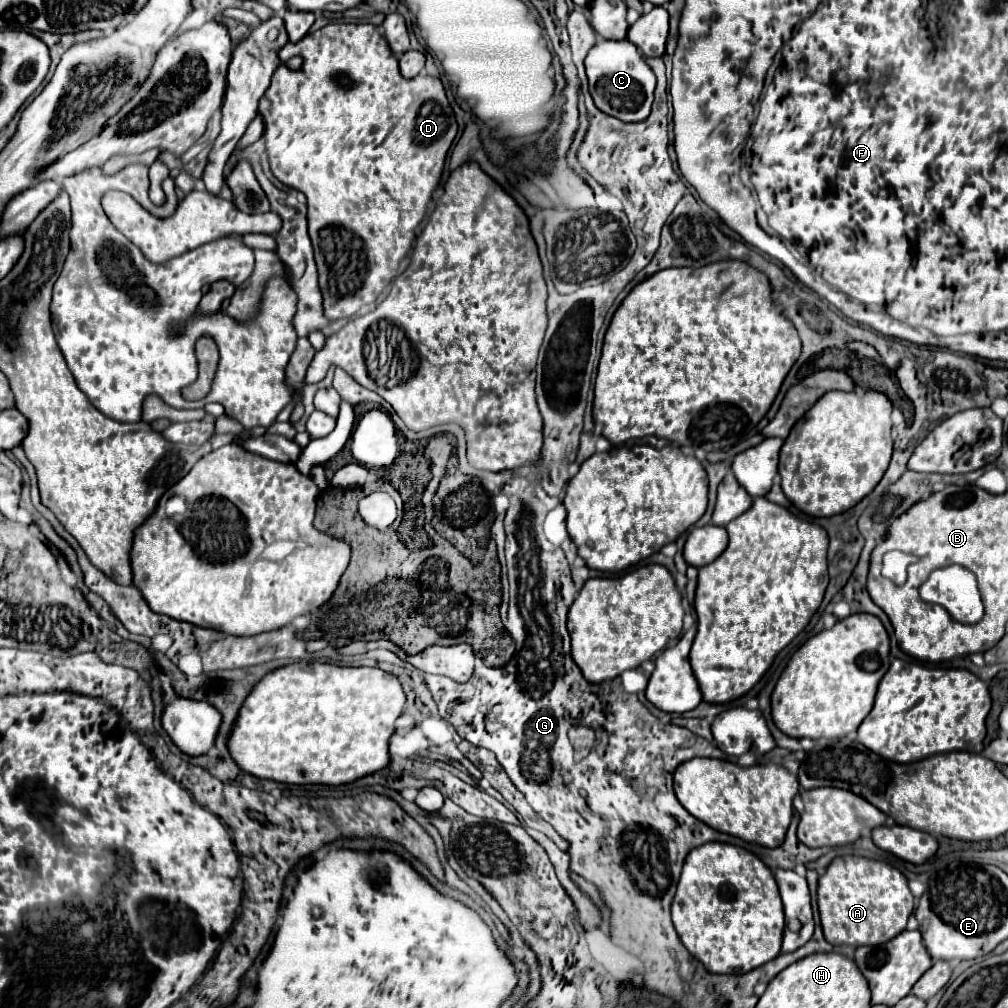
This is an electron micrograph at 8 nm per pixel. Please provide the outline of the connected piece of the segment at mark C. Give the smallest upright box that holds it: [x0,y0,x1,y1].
[586,39,656,121]

